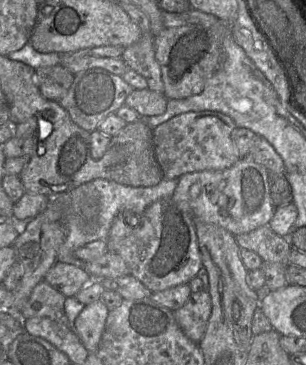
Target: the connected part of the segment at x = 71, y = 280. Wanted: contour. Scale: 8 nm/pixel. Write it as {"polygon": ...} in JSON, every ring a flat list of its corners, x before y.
{"polygon":[[57,262,44,277,46,283,66,297,75,297,76,294,90,282,93,277,84,267]]}

